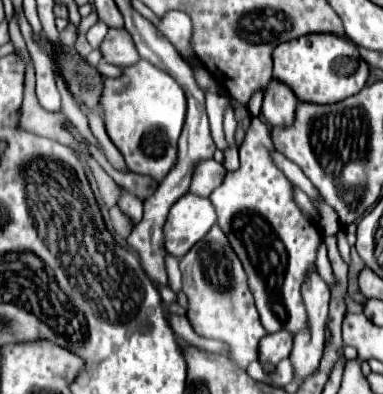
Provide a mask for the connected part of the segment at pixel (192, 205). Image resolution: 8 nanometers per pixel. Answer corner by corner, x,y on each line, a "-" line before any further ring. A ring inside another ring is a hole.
195,194
181,196
171,206
163,226
165,250
177,258
183,258
183,254
191,250
191,246
199,242
215,222
217,214
207,198
199,198

